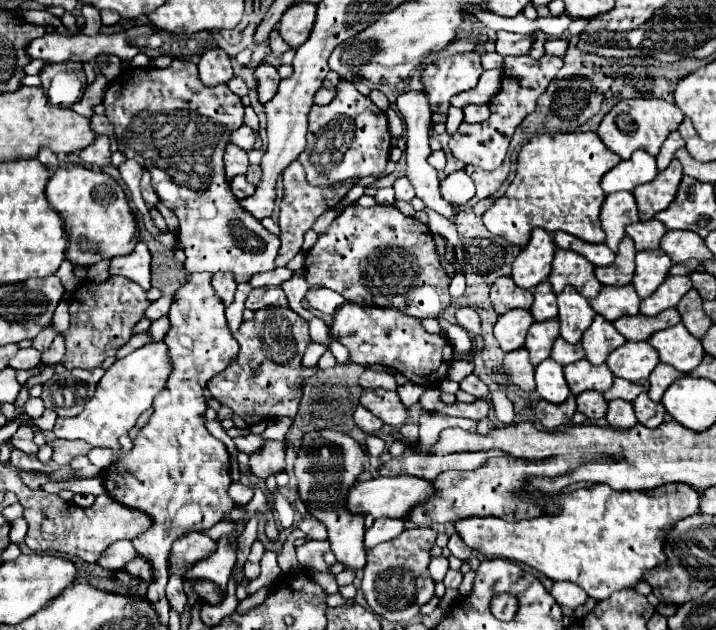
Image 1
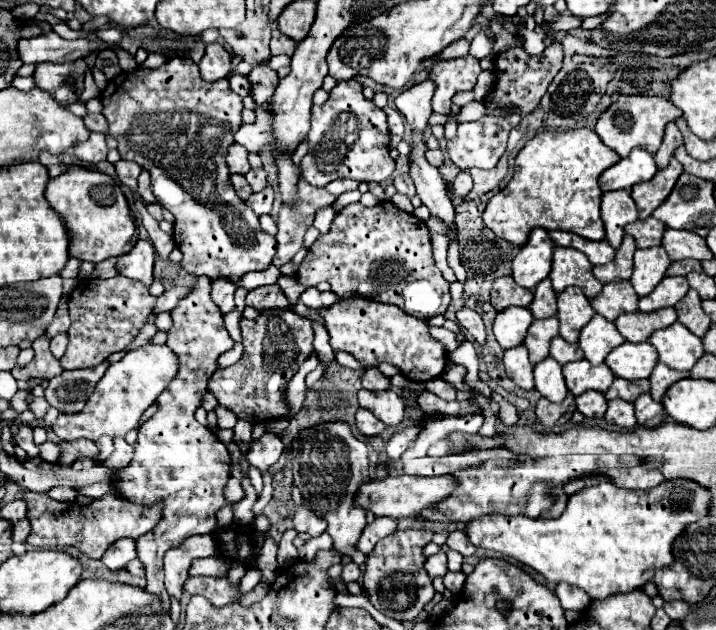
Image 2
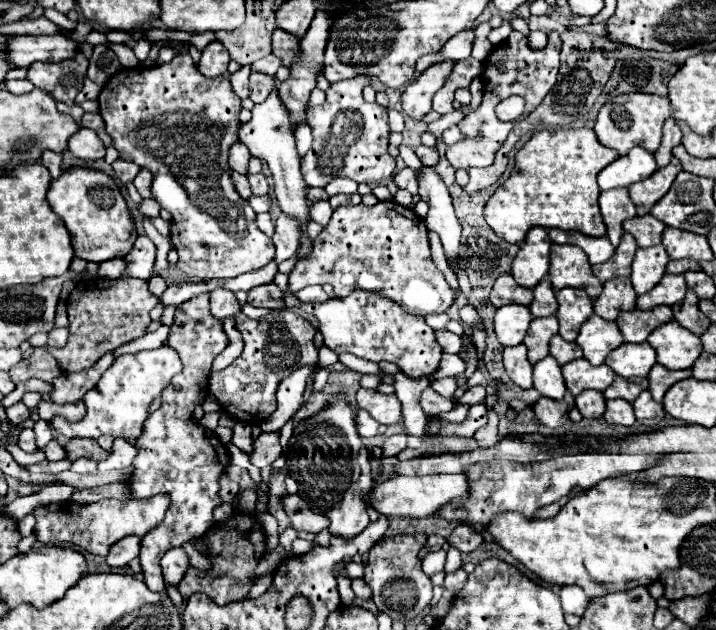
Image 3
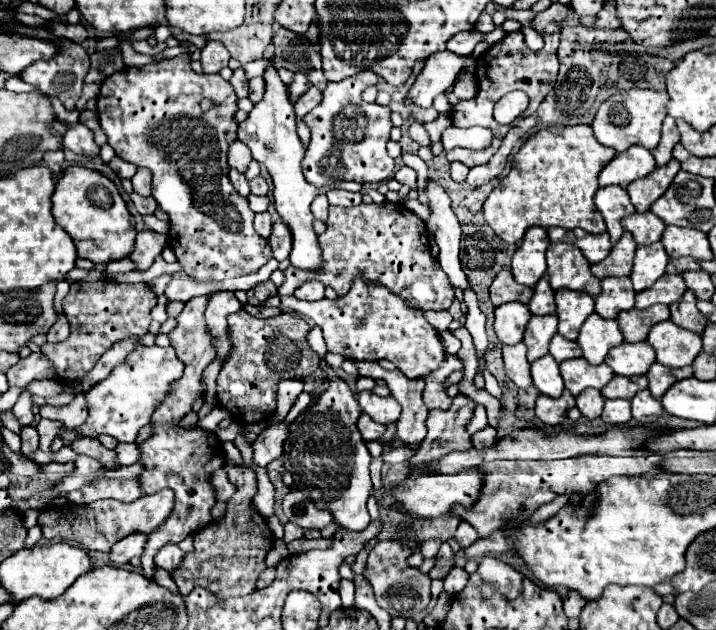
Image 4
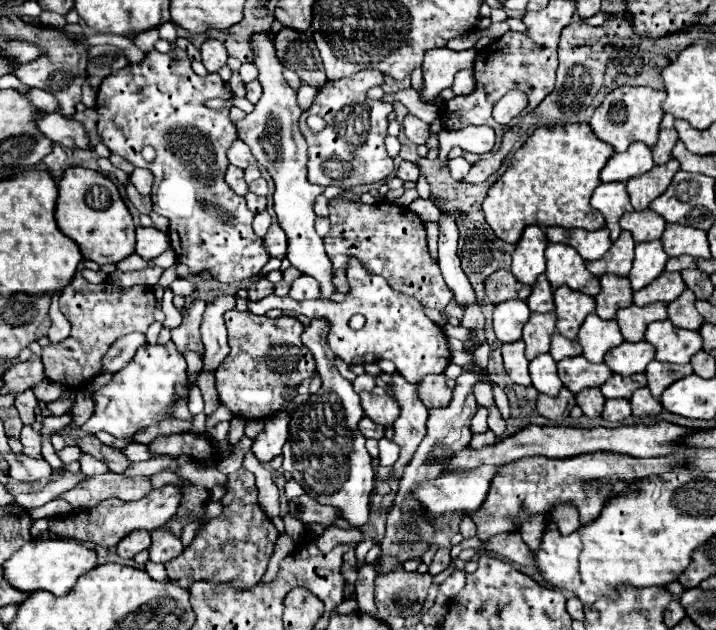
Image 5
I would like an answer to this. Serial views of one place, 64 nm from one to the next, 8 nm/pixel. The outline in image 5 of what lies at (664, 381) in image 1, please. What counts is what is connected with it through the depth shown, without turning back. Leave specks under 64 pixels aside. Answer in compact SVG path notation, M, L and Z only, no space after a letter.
M652 360L646 368L646 378L648 378L648 388L654 398L660 398L664 388L668 388L672 382L692 374L692 364L678 366L678 364L668 364L668 362L658 362Z

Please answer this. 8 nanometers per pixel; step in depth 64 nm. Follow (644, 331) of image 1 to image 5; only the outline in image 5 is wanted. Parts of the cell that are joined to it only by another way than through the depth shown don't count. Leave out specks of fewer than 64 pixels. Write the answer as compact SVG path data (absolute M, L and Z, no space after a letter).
M652 302L646 306L632 304L620 308L620 312L616 314L616 322L626 342L640 342L644 338L646 326L654 320L664 320L664 318L666 318L666 304L660 302Z

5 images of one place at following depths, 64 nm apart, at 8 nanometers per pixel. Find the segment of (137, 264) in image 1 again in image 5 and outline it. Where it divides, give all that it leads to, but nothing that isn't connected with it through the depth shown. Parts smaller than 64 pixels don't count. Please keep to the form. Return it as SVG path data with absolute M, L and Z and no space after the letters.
M146 226L136 228L136 252L140 256L150 260L154 256L160 256L168 248L170 248L168 234L160 232L156 228L146 228Z

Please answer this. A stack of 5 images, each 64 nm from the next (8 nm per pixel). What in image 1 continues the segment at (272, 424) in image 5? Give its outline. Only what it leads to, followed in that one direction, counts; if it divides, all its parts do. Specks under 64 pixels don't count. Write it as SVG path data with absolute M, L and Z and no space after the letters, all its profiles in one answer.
M264 440L264 444L250 454L250 472L258 480L266 480L270 474L284 470L284 450L286 444L280 440Z

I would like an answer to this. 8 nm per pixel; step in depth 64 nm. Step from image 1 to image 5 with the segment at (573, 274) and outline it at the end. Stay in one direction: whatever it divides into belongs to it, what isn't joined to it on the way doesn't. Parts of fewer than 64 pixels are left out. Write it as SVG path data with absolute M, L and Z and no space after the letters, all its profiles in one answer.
M548 244L546 276L552 288L568 286L588 296L596 296L600 292L598 276L590 274L580 254L572 246L566 246L566 244Z

